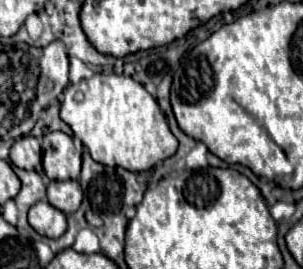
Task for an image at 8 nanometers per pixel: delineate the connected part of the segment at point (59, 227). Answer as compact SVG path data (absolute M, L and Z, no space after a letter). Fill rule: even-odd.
M37 201L31 209L29 209L29 225L43 237L49 239L57 239L65 233L67 229L67 221L65 215L55 209L53 205L49 205L47 201Z

